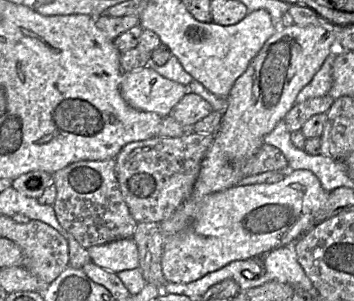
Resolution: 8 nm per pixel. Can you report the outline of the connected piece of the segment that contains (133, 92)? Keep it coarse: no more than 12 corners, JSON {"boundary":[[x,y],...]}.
{"boundary":[[150,66],[123,72],[121,96],[130,107],[171,114],[187,86]]}

